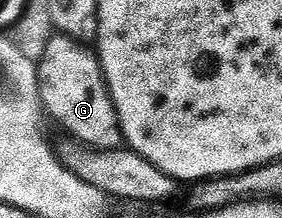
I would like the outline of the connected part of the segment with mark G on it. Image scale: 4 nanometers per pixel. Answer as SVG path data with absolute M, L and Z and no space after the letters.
M57 33L35 63L35 90L44 114L66 131L66 136L98 151L111 151L123 143L117 110L109 96L101 62L88 46Z

